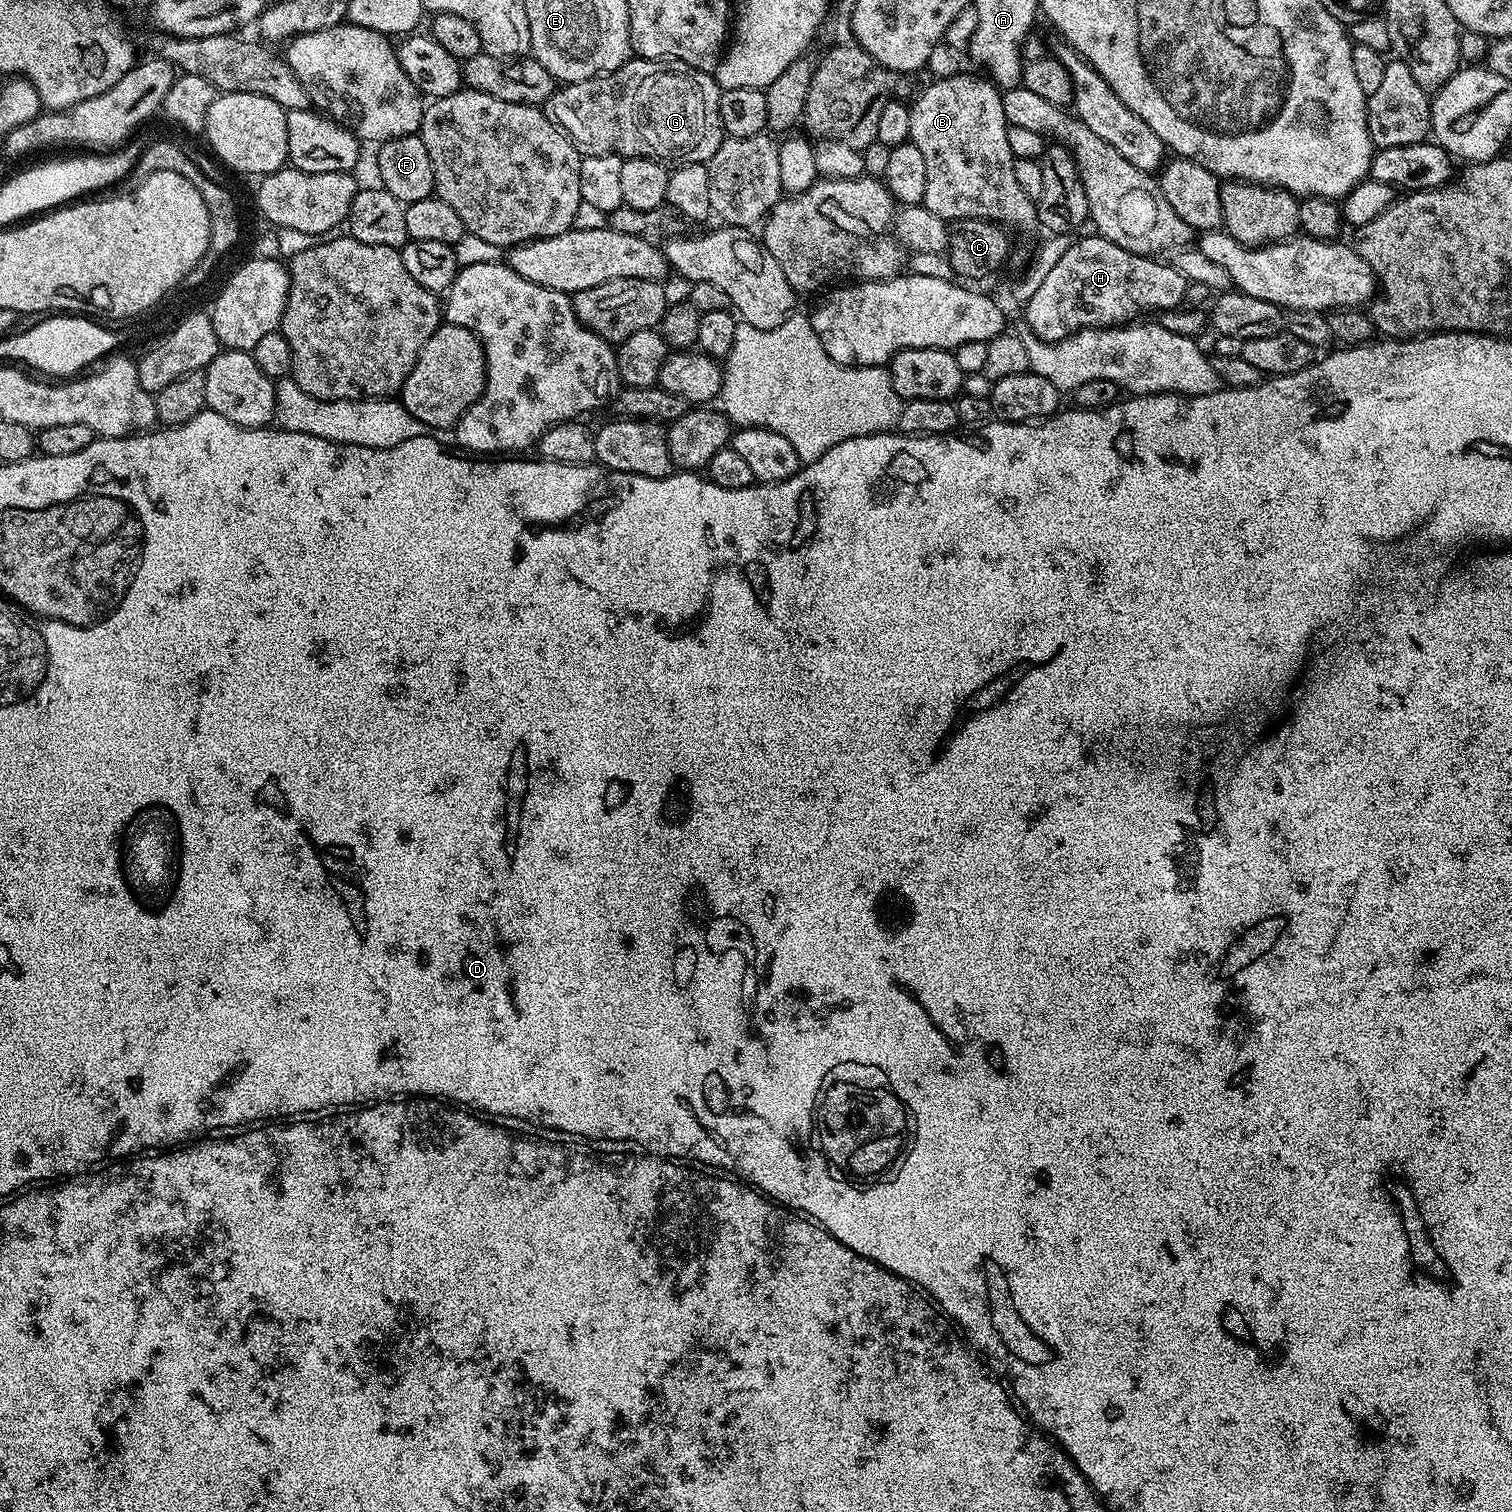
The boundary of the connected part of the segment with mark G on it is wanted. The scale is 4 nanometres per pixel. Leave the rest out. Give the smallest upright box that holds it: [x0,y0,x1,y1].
[542,58,726,166]

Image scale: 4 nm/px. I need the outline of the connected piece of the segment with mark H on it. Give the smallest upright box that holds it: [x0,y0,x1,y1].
[1023,236,1184,344]

